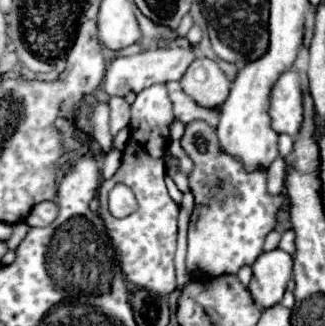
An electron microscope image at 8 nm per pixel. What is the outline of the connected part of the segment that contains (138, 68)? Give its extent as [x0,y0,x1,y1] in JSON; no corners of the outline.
[105,45,197,97]

